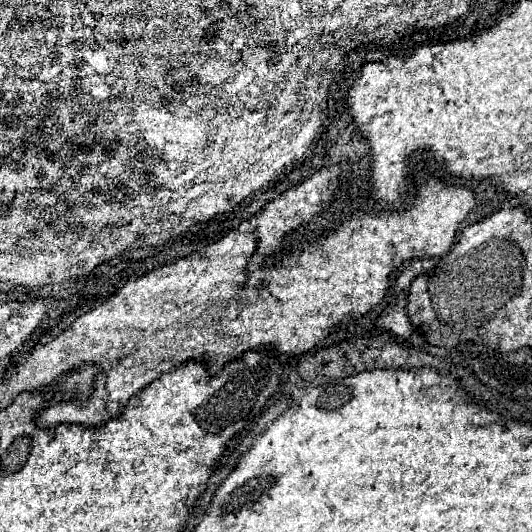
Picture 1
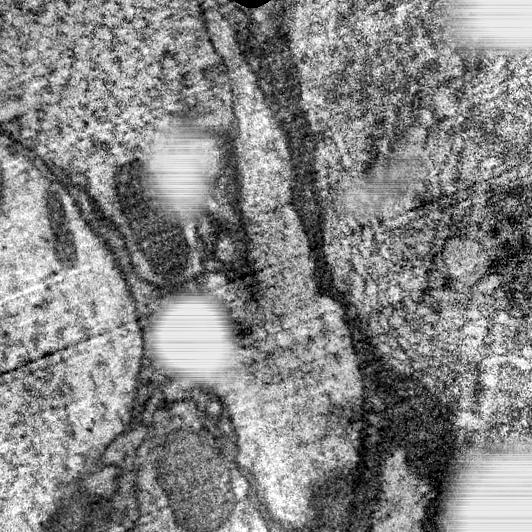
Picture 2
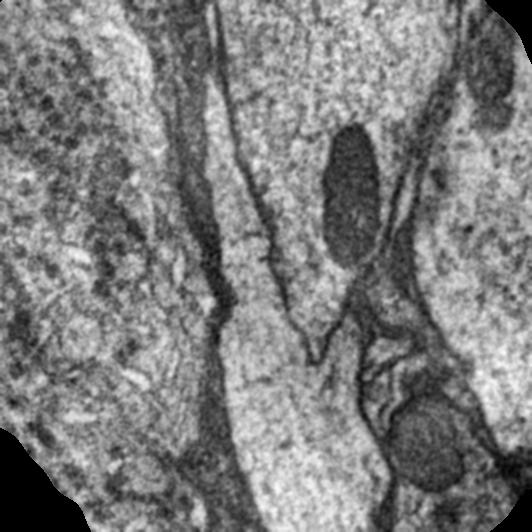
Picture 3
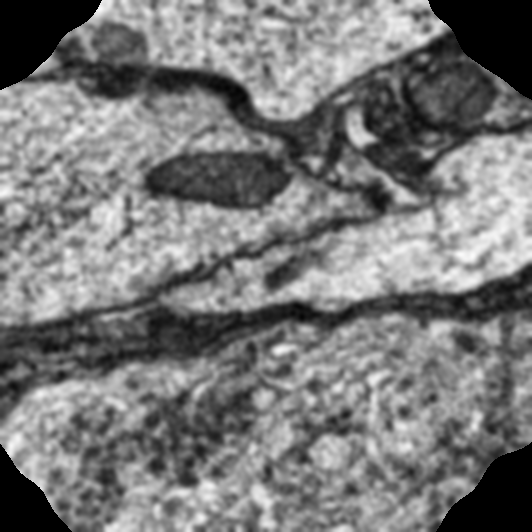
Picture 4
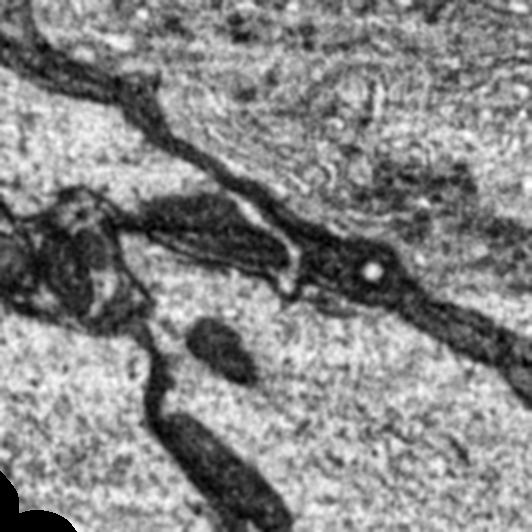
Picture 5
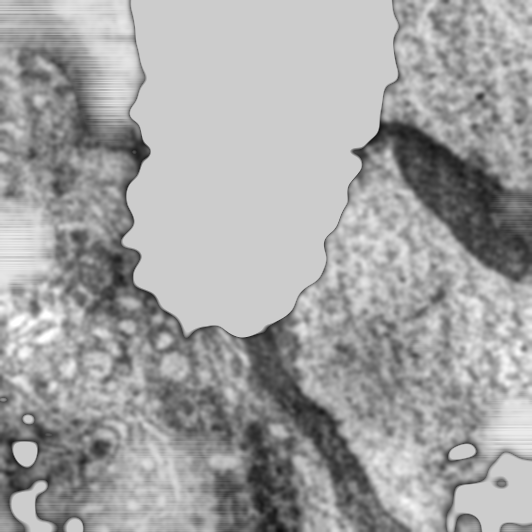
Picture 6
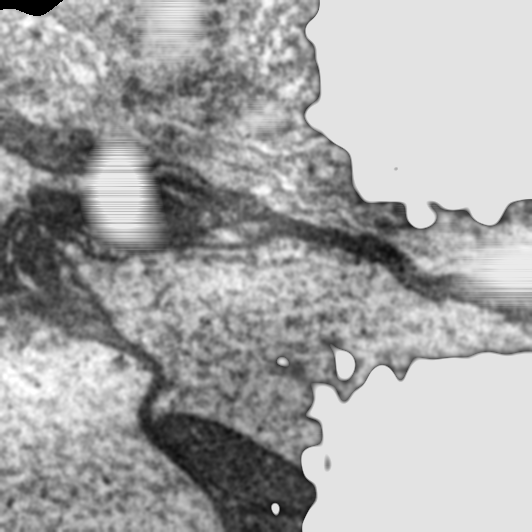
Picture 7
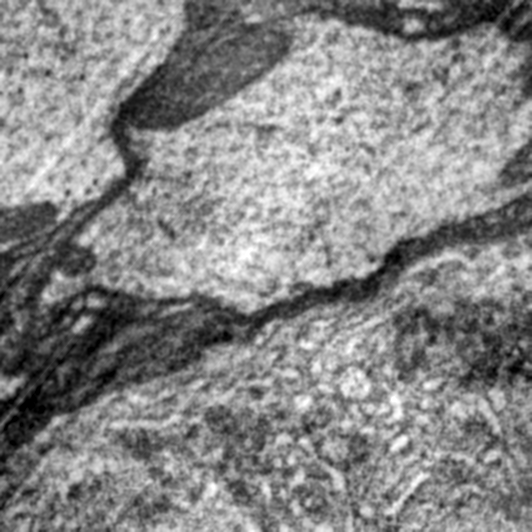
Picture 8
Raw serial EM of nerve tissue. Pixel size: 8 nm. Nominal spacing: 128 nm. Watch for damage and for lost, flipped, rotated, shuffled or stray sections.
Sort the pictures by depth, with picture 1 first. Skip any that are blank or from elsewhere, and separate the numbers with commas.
1, 2, 3, 4, 5, 6, 7, 8

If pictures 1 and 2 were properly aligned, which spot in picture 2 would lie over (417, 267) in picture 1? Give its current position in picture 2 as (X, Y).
(226, 413)

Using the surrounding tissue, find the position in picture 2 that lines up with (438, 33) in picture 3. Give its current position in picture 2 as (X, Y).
(9, 131)

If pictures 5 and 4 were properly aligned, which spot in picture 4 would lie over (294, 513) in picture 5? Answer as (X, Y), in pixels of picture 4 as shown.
(80, 101)

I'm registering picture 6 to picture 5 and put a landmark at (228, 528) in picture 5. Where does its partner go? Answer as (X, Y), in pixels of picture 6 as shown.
(526, 219)

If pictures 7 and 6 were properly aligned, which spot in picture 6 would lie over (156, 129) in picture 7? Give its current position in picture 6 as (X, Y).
(106, 193)

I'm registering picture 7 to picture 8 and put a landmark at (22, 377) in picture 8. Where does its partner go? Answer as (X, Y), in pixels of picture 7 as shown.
(18, 168)

